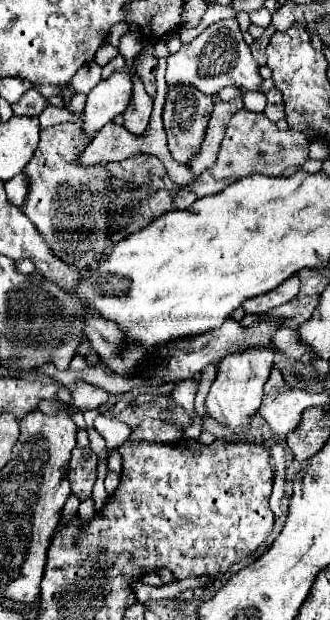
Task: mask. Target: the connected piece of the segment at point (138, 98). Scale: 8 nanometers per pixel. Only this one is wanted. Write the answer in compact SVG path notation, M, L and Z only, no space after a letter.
M137 73L131 75L131 83L133 83L133 95L131 95L131 101L129 101L129 105L127 105L125 113L123 113L123 117L125 117L123 125L131 133L141 135L147 129L149 115L151 115L151 109L153 109L153 99L145 93L143 81L139 79Z

